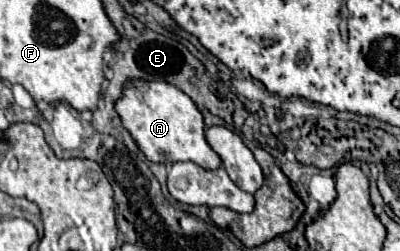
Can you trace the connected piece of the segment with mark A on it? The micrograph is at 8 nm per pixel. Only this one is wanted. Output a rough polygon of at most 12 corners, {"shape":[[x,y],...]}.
{"shape":[[165,81],[115,105],[153,163],[221,167],[191,97]]}

